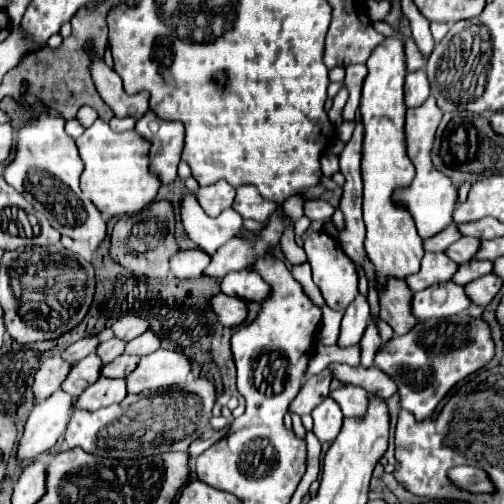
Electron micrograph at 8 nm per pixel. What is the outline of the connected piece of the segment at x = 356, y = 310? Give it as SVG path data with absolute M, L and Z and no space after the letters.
M359 294L357 300L343 314L337 346L353 346L353 344L359 344L361 338L363 338L363 332L365 332L367 324L369 324L369 304Z

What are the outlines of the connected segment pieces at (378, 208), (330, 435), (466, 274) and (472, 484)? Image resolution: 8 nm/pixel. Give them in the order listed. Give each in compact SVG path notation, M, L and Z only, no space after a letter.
M385 38L373 50L367 60L369 74L363 82L361 92L361 124L365 126L363 138L363 154L361 154L361 176L363 176L363 218L367 226L365 250L371 262L375 264L375 272L383 282L385 276L405 278L419 270L419 262L423 258L421 238L413 226L413 218L409 218L407 210L401 206L393 206L393 194L403 190L413 182L413 162L405 154L405 104L403 104L403 78L405 78L405 52L403 44L395 38Z
M323 400L315 410L313 410L313 432L321 442L333 442L337 438L341 426L343 426L343 414L337 402L333 400Z
M471 260L471 262L465 262L465 264L461 264L459 268L457 268L457 274L453 274L453 282L457 282L459 286L463 286L463 284L467 284L467 282L471 282L471 280L475 280L475 278L479 278L479 276L485 276L485 274L489 274L493 270L493 262L487 262L487 260L483 260L483 262L477 262L477 260Z
M457 466L449 472L449 478L469 492L485 492L485 490L489 492L489 490L493 490L493 484L489 482L487 474L483 470L473 468L473 466Z

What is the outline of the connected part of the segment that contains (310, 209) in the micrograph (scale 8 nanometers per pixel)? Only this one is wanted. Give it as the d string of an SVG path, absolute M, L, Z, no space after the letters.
M303 200L303 212L305 216L309 216L311 220L327 220L329 216L333 216L335 208L329 202L323 200Z

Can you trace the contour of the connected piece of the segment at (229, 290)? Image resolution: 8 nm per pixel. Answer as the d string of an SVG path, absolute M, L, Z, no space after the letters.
M253 270L229 272L221 280L221 292L229 296L237 296L245 302L261 302L269 294L269 286L261 280L261 276Z

